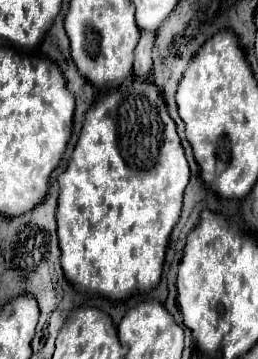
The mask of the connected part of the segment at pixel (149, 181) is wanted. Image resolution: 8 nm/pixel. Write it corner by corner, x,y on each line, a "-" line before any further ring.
130,75
124,79
124,83
116,89
108,89
106,93
102,93
92,107
86,111
84,117
84,125
82,125
82,133
80,139
74,147
72,159
68,163
68,169
58,177
58,209
56,209
56,221
58,221
58,243
60,243
60,251
62,251
62,269
66,279
80,291
90,291
90,293
100,293
104,297
108,297
110,301
120,301
126,295
134,293
134,291
148,291
154,289
156,283
160,281
160,273
162,273
162,263
164,263
164,251
168,245
168,237
180,217
180,209
182,209
182,195
184,189
188,185
190,179
190,171
188,171
188,161
184,155
184,149
180,145
180,137
176,133
176,125
168,115
168,107
164,103
164,97
160,93
160,89
148,79
148,77
136,77

